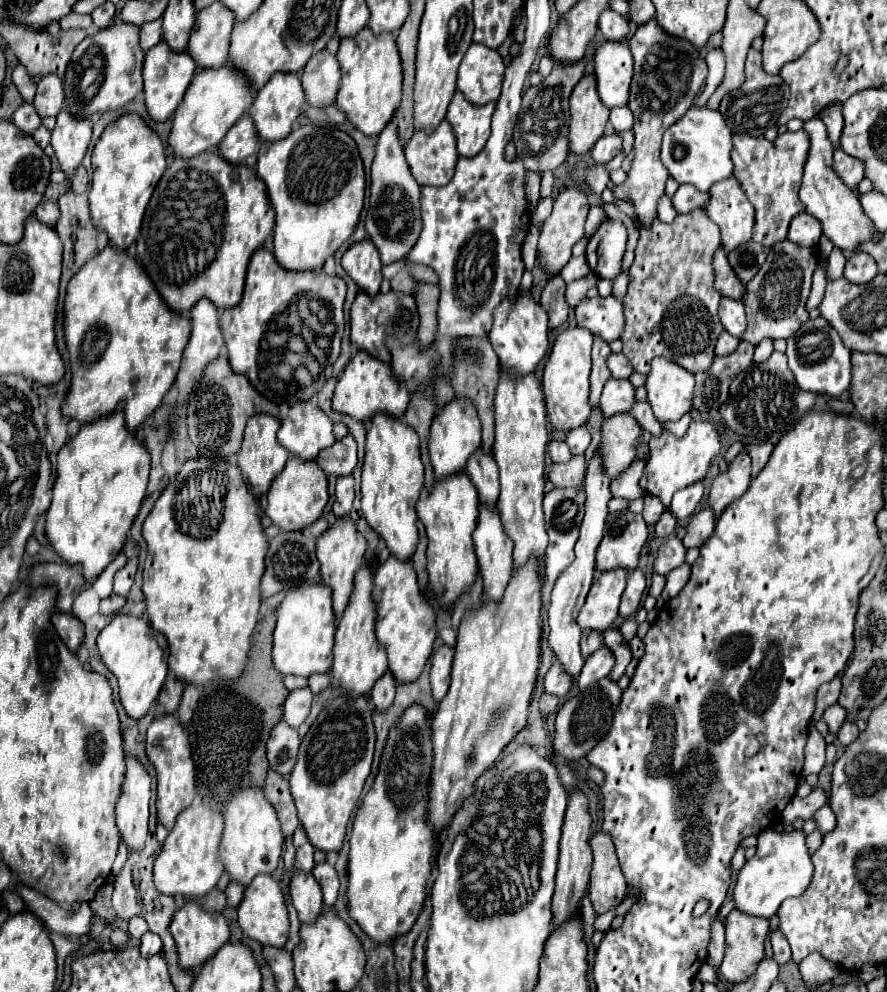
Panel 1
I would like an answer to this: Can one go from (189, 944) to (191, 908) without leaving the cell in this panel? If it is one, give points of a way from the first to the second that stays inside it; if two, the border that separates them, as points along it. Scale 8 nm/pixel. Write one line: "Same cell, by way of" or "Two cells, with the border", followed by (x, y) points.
Same cell, by way of (194, 926)

